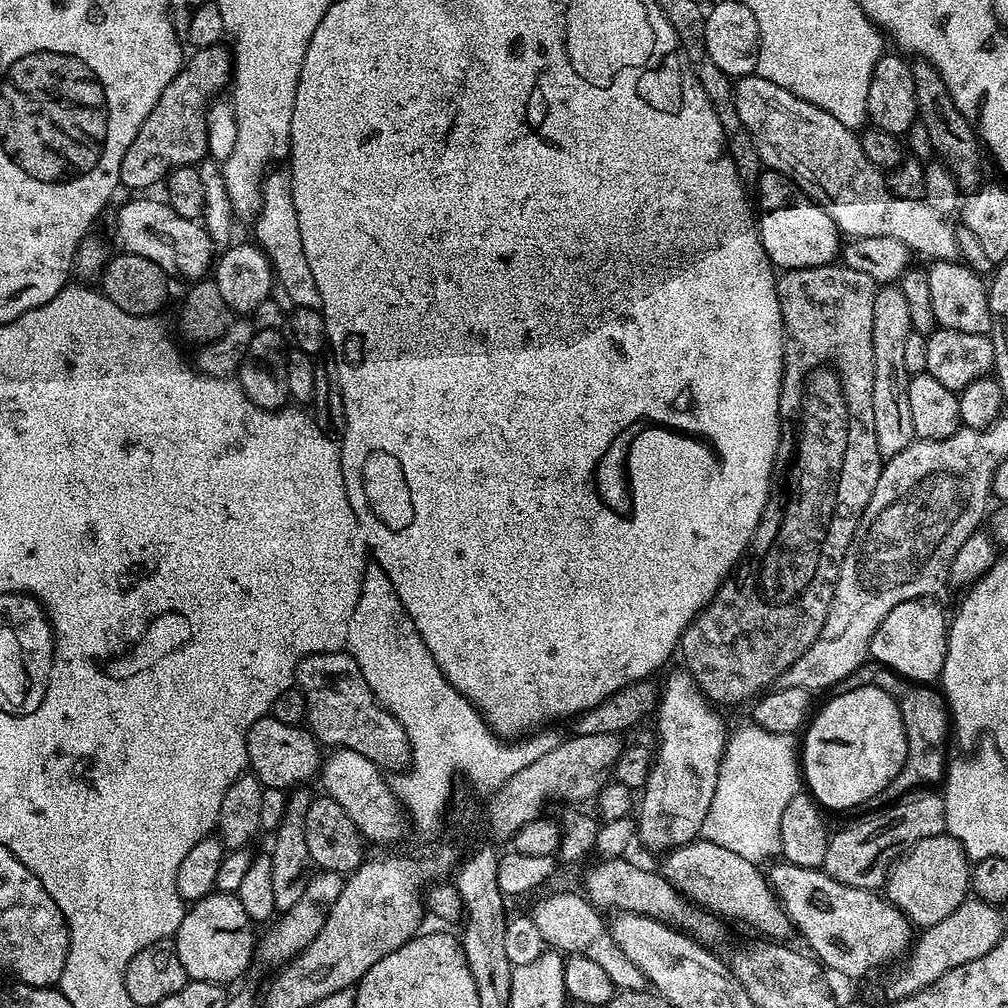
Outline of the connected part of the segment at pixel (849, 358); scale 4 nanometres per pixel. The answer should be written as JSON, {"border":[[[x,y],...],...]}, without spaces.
{"border":[[[839,263],[823,264],[817,268],[790,268],[781,271],[776,277],[776,293],[784,319],[784,381],[780,387],[780,445],[776,451],[776,466],[772,491],[764,507],[762,518],[754,530],[748,550],[736,565],[731,576],[716,591],[716,597],[702,609],[692,625],[682,634],[679,655],[684,655],[687,675],[700,686],[701,692],[713,705],[740,704],[750,696],[755,697],[769,686],[775,685],[780,676],[818,638],[822,626],[826,622],[828,607],[836,589],[836,580],[840,577],[840,563],[848,553],[848,547],[856,533],[858,522],[874,494],[874,486],[878,486],[878,478],[882,471],[882,457],[878,450],[878,438],[874,430],[874,342],[872,341],[872,323],[874,322],[874,298],[877,290],[876,281],[858,270],[850,270]]]}

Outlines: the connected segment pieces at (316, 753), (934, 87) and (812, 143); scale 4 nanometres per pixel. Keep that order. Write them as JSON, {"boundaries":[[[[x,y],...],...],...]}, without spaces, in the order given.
{"boundaries":[[[[266,715],[254,722],[248,731],[248,768],[265,788],[291,790],[317,775],[322,764],[321,745],[307,727],[278,722]]],[[[919,58],[913,59],[911,66],[916,87],[918,123],[926,126],[926,134],[930,134],[930,146],[935,159],[948,169],[961,193],[971,194],[981,187],[982,181],[985,179],[985,177],[983,178],[985,157],[982,155],[980,137],[976,135],[972,123],[960,113],[958,106],[954,106],[946,82],[942,82],[939,70],[927,60]]],[[[759,74],[739,77],[733,85],[733,92],[739,120],[754,142],[761,163],[769,171],[790,176],[805,196],[827,209],[841,233],[852,238],[898,237],[917,255],[930,256],[933,261],[953,260],[959,255],[955,229],[946,222],[947,217],[924,201],[902,199],[892,194],[887,187],[885,173],[868,160],[861,139],[853,129],[844,126],[832,114],[790,94]]]]}

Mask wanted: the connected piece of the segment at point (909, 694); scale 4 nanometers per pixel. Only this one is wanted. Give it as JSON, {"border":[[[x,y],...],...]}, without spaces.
{"border":[[[886,667],[878,672],[873,685],[886,690],[886,694],[890,694],[896,700],[898,710],[902,714],[902,722],[908,730],[908,757],[902,766],[902,770],[894,778],[894,782],[890,786],[886,786],[886,790],[881,791],[884,793],[884,796],[877,794],[874,798],[868,800],[868,814],[879,812],[881,808],[894,804],[897,800],[915,793],[925,786],[939,785],[946,775],[946,765],[950,760],[950,747],[948,748],[948,740],[950,744],[950,709],[948,701],[944,699],[943,691],[937,690],[935,687],[932,689],[932,686],[924,682],[906,680],[903,676],[899,676],[892,669]]]}

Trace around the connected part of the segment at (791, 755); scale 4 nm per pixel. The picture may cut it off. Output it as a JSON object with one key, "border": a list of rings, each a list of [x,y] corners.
{"border":[[[747,726],[748,728],[740,728],[736,733],[727,737],[724,745],[724,757],[720,763],[718,770],[718,786],[714,786],[714,802],[710,802],[710,810],[706,814],[706,822],[702,822],[702,830],[700,836],[705,840],[714,842],[714,846],[726,846],[726,850],[734,850],[734,854],[742,854],[742,858],[747,860],[755,860],[757,862],[765,862],[771,856],[774,858],[780,856],[780,831],[782,830],[782,813],[786,811],[786,806],[790,803],[790,798],[794,798],[796,793],[802,788],[802,764],[798,759],[798,744],[796,744],[791,735],[782,732],[771,732],[765,728],[755,726]]]}

